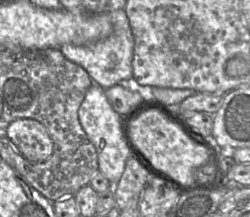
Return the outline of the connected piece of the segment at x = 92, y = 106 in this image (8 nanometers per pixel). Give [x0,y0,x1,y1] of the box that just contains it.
[78,84,136,188]

